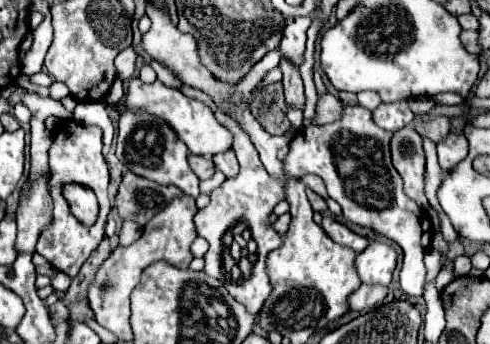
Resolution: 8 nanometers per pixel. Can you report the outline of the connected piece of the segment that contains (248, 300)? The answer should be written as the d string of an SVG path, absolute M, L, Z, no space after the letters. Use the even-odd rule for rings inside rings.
M215 111L217 121L227 127L233 133L233 151L237 153L241 171L237 177L227 179L219 189L211 193L211 203L205 209L199 209L195 215L195 227L197 235L207 239L209 251L205 253L205 273L223 283L223 287L229 291L235 301L243 303L251 315L257 315L257 311L263 307L263 301L271 293L267 269L265 269L265 257L271 249L277 249L283 241L279 233L267 223L269 213L273 207L285 199L283 195L283 181L275 179L267 173L267 169L259 161L259 153L251 145L249 135L223 111ZM243 229L249 231L251 243L243 239Z

